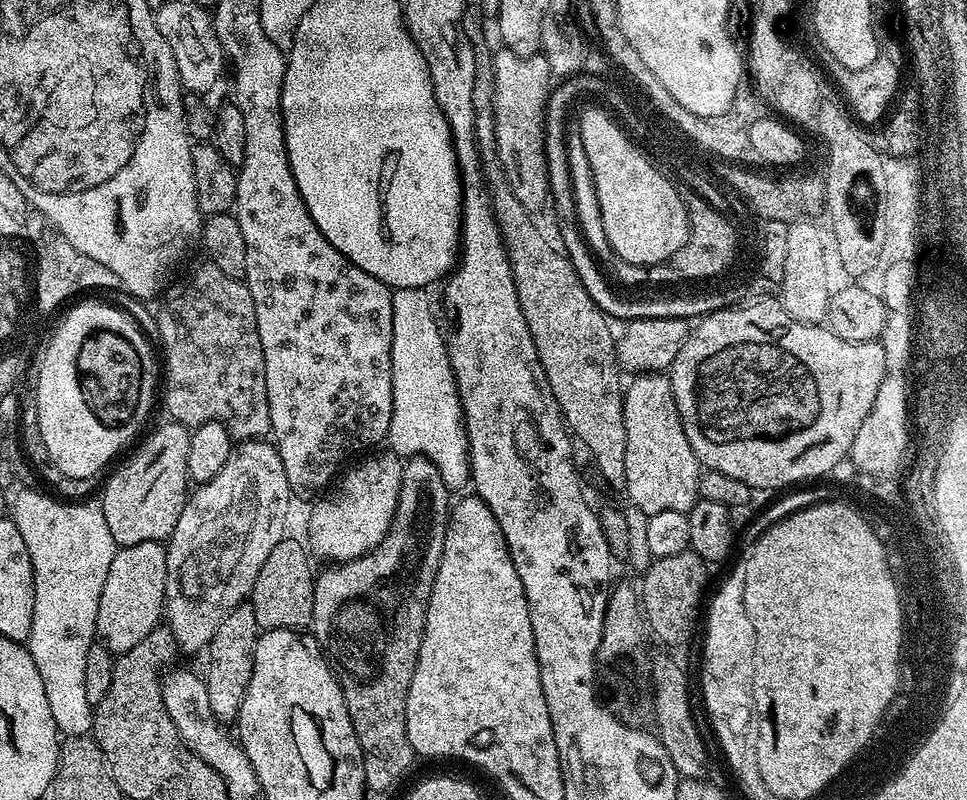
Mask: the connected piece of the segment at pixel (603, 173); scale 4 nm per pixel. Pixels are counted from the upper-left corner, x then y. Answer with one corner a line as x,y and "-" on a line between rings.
590,106
578,116
581,124
582,143
593,172
598,206
601,207
602,225
612,251
622,260
634,265
656,265
671,261
672,256
682,250
688,240
688,211
682,202
677,185
667,180
665,173
656,166
630,139
623,128
608,123
602,115
602,108

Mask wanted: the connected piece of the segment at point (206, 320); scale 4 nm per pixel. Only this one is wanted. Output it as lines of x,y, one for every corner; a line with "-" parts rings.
204,262
185,280
180,280
164,296
156,316
156,332
164,347
162,356
162,396
173,421
191,430
199,424
218,420
233,441
258,440
272,430
270,406
266,398
266,358
262,338
258,338
258,322
254,314
254,298
243,280
230,278
211,262

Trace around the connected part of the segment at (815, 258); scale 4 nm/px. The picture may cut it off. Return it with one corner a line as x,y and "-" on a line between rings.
797,221
790,226
786,246
784,278
780,283
780,303
795,321
803,324
820,324
827,319
832,285
826,281
828,266
821,245
820,230
813,221

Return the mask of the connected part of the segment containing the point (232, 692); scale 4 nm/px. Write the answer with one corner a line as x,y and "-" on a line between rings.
241,606
220,623
214,638
208,643
208,672
204,676
204,685
210,694
210,710
222,722
235,721
239,717
246,686
250,686
256,639
260,637
261,631
251,606

